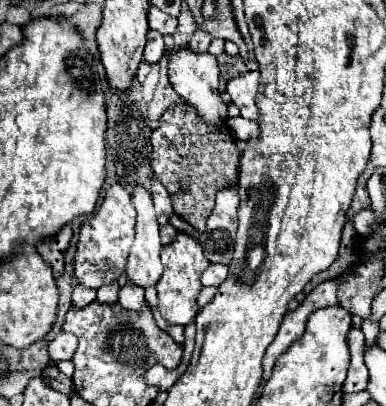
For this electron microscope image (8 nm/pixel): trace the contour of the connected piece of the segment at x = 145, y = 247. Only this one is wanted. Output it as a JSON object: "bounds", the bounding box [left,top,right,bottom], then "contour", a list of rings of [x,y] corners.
{"bounds":[127,186,163,288],"contour":[[[135,186],[133,204],[137,210],[137,236],[129,254],[127,280],[139,288],[149,288],[163,276],[163,264],[159,260],[163,244],[159,238],[159,224],[153,212],[151,194],[145,188]]]}

